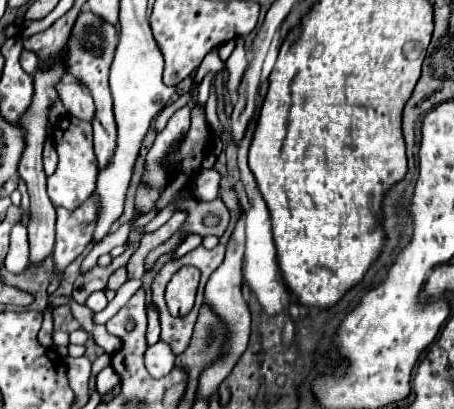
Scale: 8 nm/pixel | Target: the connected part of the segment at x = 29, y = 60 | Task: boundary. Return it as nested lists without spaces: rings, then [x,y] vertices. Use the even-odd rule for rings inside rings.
[[[23,51],[23,53],[21,53],[21,67],[23,67],[29,75],[35,73],[37,65],[39,65],[39,59],[37,59],[37,55],[33,55],[33,51]]]

